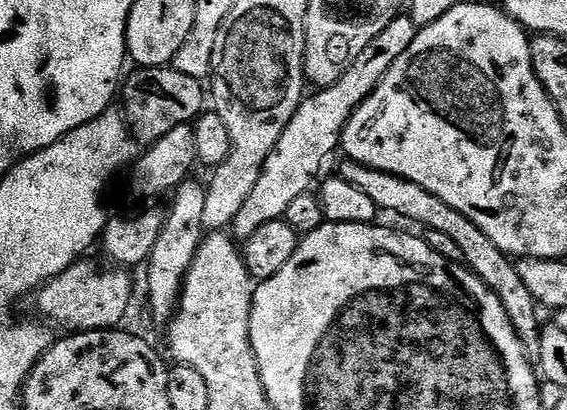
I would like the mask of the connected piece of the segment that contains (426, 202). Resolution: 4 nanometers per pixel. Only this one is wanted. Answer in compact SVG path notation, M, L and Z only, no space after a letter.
M343 159L341 163L340 178L356 186L356 190L368 194L368 198L372 198L372 202L383 213L395 212L396 215L403 216L404 219L411 220L414 224L419 224L419 229L440 230L440 234L456 241L456 246L460 246L462 251L465 267L480 277L493 290L496 298L500 298L520 342L526 347L526 355L531 361L537 362L540 358L540 338L543 329L543 325L538 324L540 306L532 298L532 292L528 290L528 286L524 286L524 278L520 278L517 263L502 252L500 246L496 246L496 242L492 242L492 238L488 238L488 234L484 234L484 230L476 226L476 222L464 218L460 210L452 210L448 202L440 202L436 194L428 194L424 186L416 186L416 182L408 182L396 174L372 170L354 160Z

